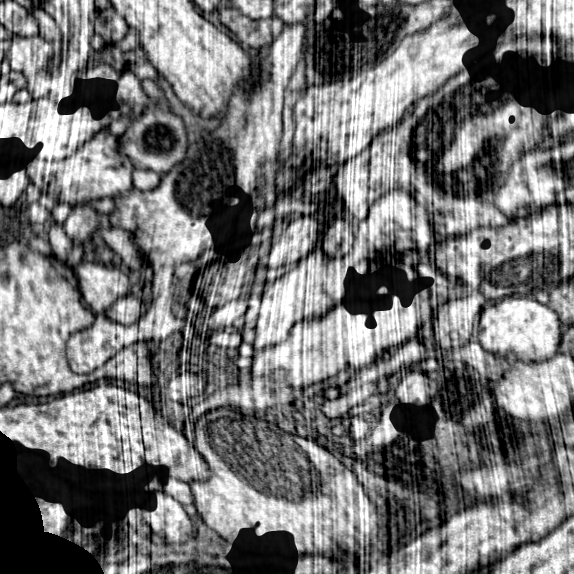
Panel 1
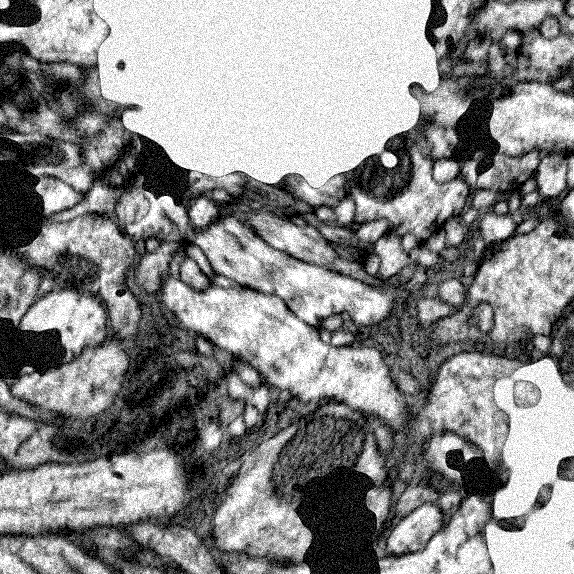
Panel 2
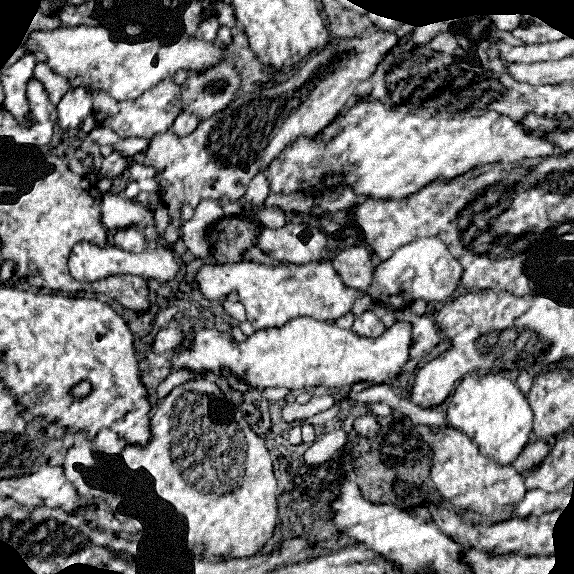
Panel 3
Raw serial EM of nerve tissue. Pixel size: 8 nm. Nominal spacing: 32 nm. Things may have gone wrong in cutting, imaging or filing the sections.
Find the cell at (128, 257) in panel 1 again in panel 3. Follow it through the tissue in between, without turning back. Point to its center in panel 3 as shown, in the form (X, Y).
(146, 176)

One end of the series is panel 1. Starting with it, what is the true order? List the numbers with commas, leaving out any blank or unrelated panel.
1, 3, 2

